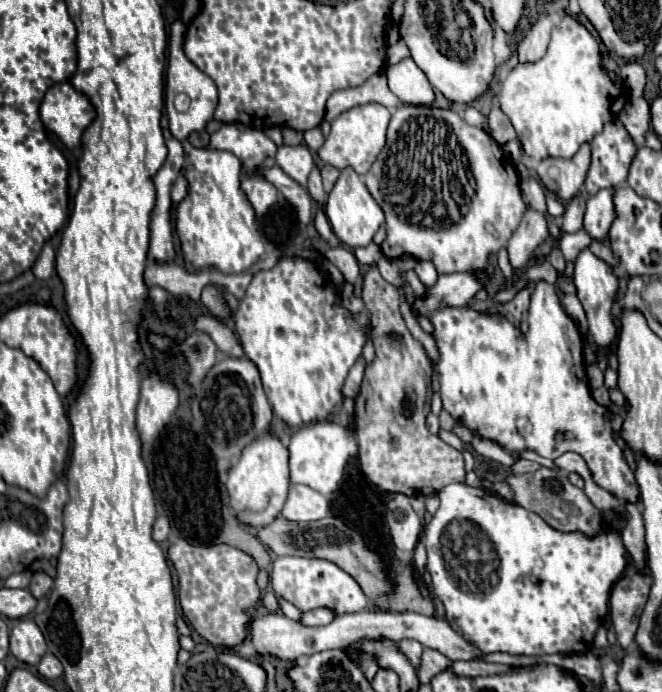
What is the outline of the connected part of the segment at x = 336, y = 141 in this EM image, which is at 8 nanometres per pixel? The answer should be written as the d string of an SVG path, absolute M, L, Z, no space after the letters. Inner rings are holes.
M375 102L355 106L347 112L343 112L337 120L331 122L331 132L325 140L325 144L319 148L319 158L325 164L331 164L339 170L349 166L349 168L355 168L355 172L359 172L361 176L365 176L385 146L385 132L389 126L389 118L391 118L389 110Z

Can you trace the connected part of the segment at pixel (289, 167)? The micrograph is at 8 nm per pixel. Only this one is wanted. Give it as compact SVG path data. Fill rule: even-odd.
M281 144L275 160L277 160L277 166L281 166L283 172L287 172L295 182L307 186L307 178L313 168L313 156L305 144L299 144L299 146Z

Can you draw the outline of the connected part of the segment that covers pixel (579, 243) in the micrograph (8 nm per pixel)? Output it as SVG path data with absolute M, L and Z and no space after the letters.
M581 228L581 230L575 232L575 234L563 234L563 238L561 238L561 242L559 242L559 248L561 248L565 260L575 260L581 250L589 248L591 242L593 242L593 238Z

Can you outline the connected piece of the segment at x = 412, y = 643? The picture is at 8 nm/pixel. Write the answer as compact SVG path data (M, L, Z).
M401 640L401 642L399 642L399 648L401 648L401 652L411 660L411 664L417 668L417 666L419 666L419 660L421 660L423 646L421 646L417 640Z

